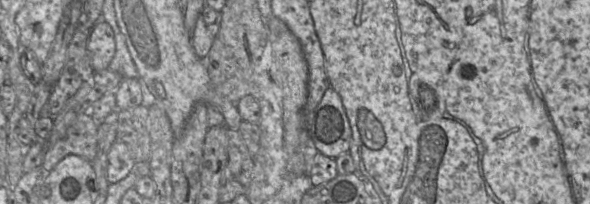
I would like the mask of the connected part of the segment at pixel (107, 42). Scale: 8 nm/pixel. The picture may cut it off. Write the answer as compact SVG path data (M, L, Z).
M102 18L90 29L86 48L94 71L108 68L115 53L115 39L111 26Z

